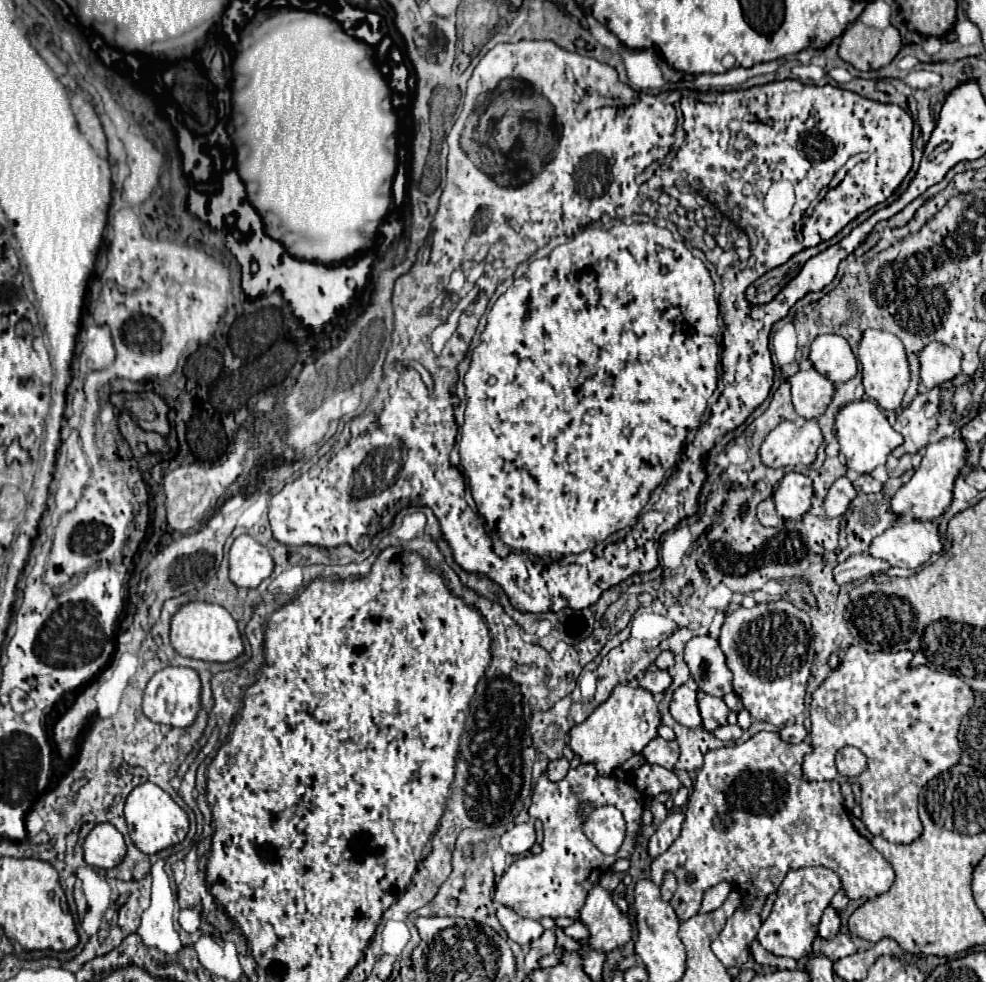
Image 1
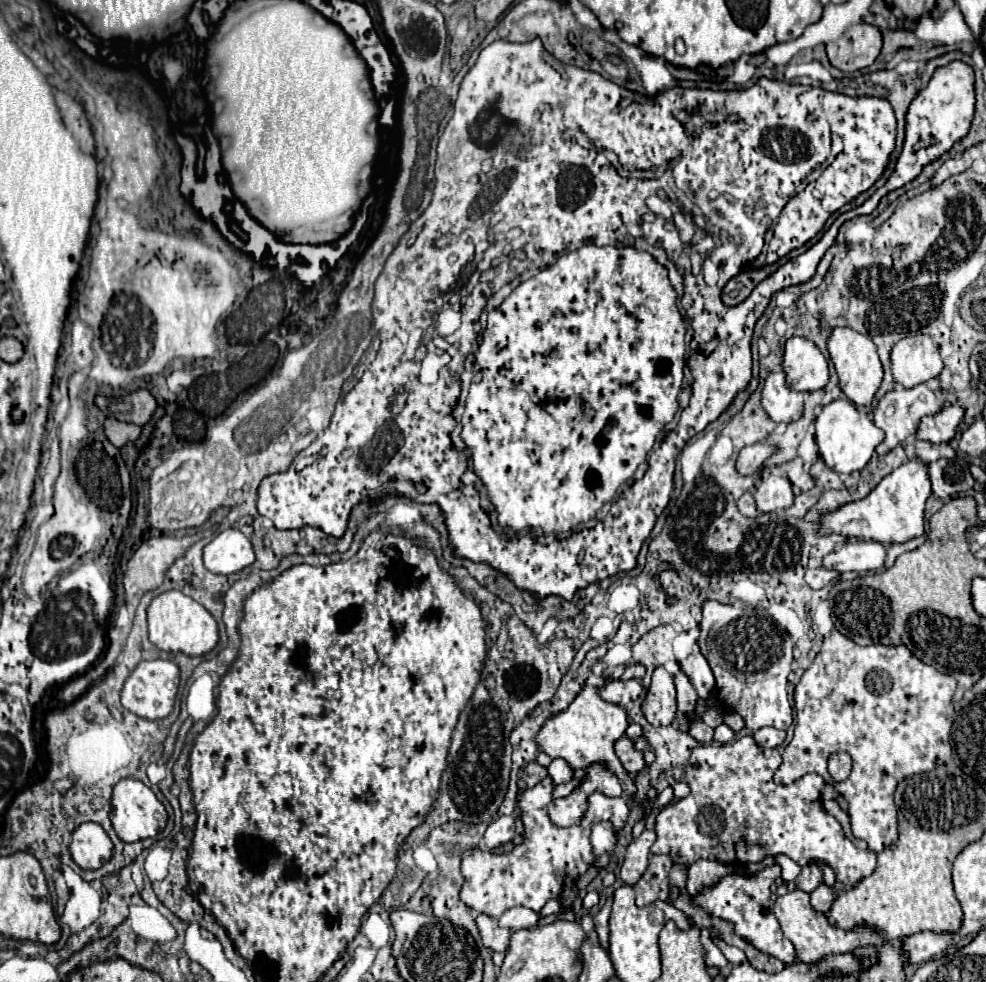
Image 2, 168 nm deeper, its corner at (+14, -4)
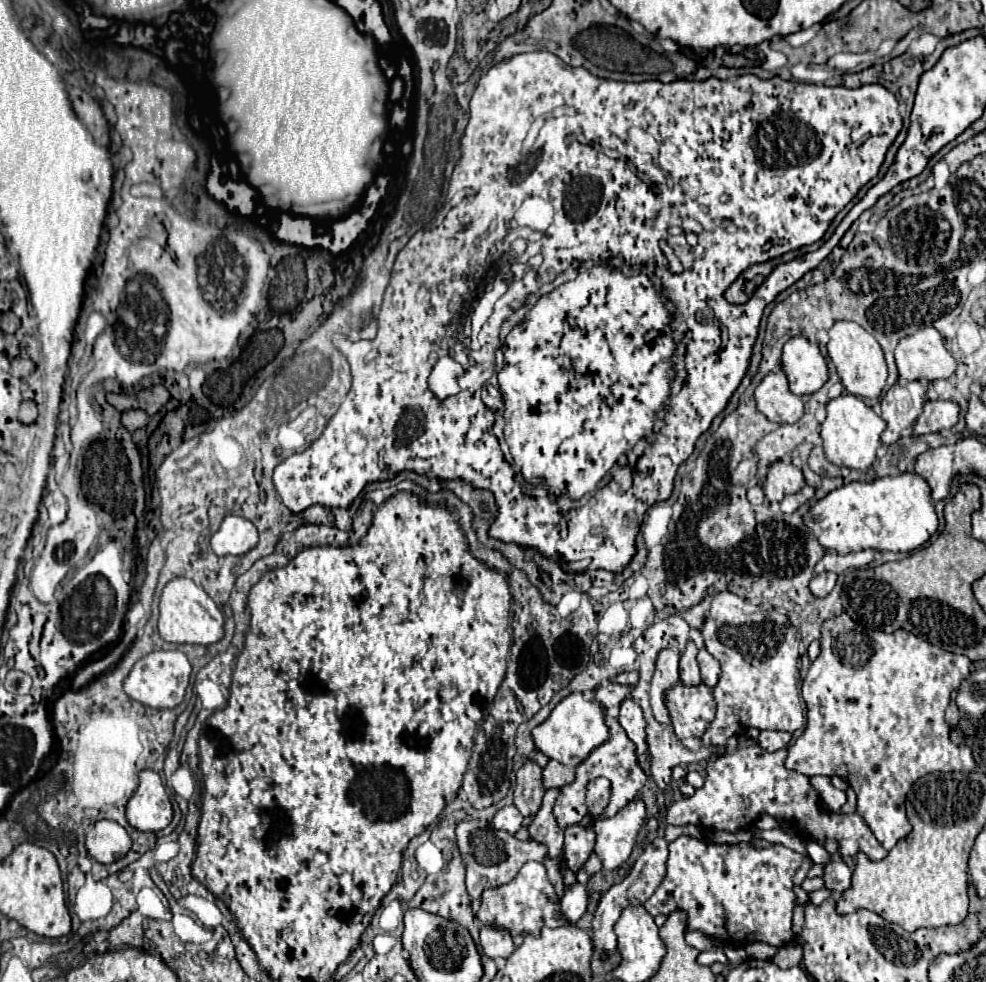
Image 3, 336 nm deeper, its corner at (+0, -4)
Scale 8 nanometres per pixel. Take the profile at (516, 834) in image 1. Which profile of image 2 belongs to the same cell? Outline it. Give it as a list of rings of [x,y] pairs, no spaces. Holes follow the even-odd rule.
[[[496,817],[486,833],[484,833],[484,843],[490,847],[490,849],[496,849],[498,845],[504,845],[508,843],[510,839],[514,839],[516,833],[514,833],[514,817]]]

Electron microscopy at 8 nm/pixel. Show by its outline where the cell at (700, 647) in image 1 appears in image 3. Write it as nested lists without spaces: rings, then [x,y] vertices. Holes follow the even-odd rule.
[[[704,647],[698,651],[698,663],[700,663],[700,673],[702,673],[702,683],[708,687],[716,687],[720,679],[720,663]]]

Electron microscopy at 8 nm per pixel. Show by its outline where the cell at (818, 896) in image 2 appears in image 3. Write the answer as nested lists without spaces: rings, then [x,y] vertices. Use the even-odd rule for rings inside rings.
[[[830,861],[824,867],[824,875],[822,877],[824,877],[824,887],[828,891],[842,895],[844,891],[850,889],[852,871],[850,871],[850,867],[844,861]]]

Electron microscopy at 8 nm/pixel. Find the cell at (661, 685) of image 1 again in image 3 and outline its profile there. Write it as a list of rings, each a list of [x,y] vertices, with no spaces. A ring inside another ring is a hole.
[[[606,681],[602,683],[598,689],[596,689],[596,701],[602,705],[602,707],[620,707],[620,703],[630,695],[634,687],[632,685],[620,685],[620,683],[612,683],[612,681]]]

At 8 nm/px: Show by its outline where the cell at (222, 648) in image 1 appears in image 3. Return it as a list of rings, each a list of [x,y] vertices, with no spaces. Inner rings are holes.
[[[172,579],[160,597],[160,619],[158,619],[160,637],[174,645],[214,645],[224,637],[224,615],[218,605],[208,597],[208,593],[198,587],[192,579]]]

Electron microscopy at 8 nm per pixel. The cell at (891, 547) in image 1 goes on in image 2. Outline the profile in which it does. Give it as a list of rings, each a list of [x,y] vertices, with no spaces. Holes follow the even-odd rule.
[[[846,541],[838,545],[828,557],[822,559],[822,567],[834,569],[838,573],[844,571],[878,571],[884,567],[886,545],[874,541]]]

